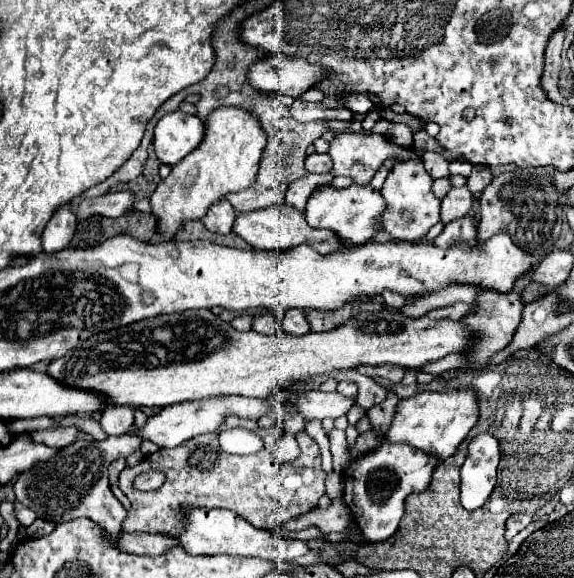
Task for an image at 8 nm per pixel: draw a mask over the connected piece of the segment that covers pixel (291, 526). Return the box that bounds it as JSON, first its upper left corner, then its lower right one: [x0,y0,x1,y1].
[281,500,351,534]

